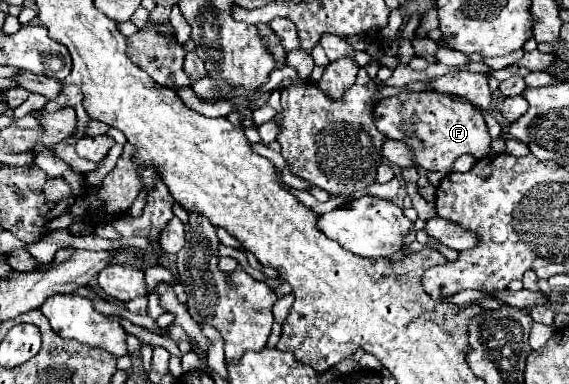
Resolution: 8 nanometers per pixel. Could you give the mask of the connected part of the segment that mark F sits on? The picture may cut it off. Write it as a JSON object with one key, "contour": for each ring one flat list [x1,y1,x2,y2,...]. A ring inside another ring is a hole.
{"contour":[[400,92,398,96,382,98,376,104,374,120,376,120,376,128,382,134,386,134,392,140,402,140,414,150,414,160,418,162,420,168,424,168,428,172,440,172,442,176,452,172,454,160,462,154,472,154,474,158,484,158,490,152,492,136,486,128,486,122,484,122,484,116,480,114,480,110,476,110,470,102,460,102,450,96,426,94,426,92]]}

